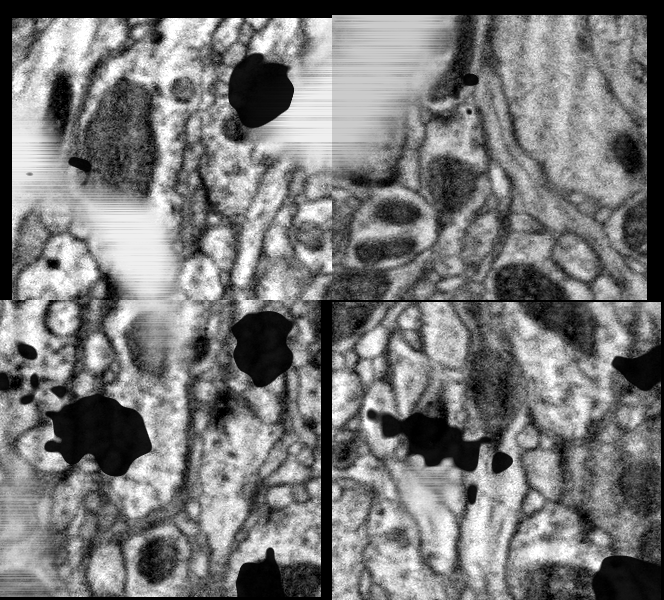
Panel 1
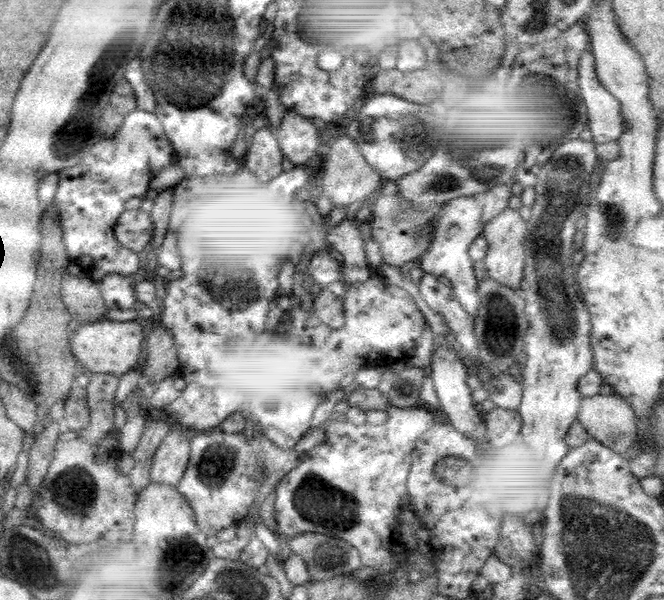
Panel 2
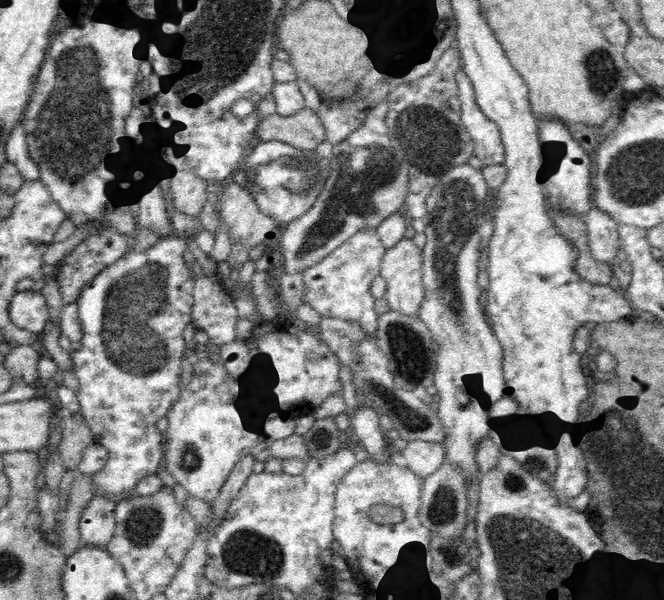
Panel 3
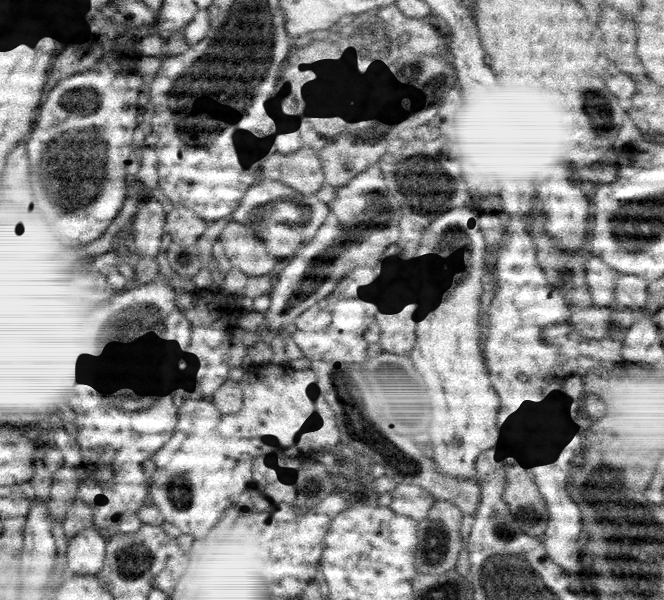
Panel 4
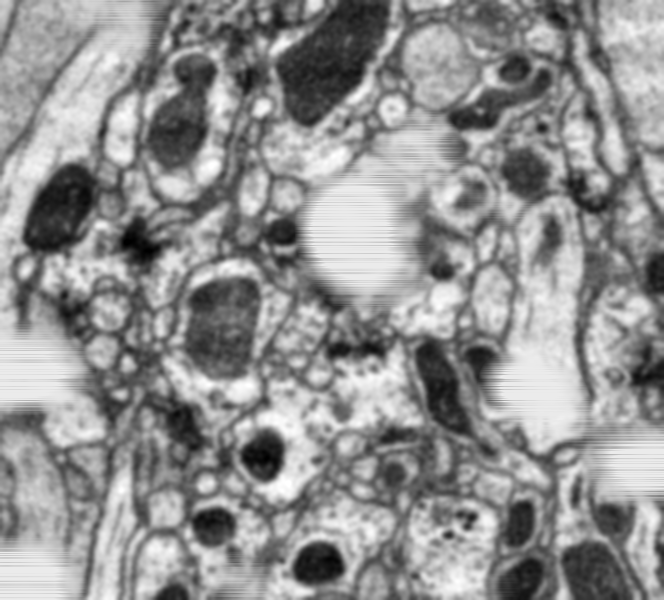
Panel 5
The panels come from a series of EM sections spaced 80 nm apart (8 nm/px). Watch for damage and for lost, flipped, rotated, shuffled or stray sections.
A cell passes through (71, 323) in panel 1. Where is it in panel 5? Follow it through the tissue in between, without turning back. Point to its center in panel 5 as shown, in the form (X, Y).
(109, 312)

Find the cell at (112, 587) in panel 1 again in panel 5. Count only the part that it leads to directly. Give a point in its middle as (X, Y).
(167, 510)

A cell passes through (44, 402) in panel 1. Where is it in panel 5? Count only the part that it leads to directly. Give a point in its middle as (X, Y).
(101, 350)

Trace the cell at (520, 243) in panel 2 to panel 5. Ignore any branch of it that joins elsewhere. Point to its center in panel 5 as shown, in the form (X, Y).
(491, 294)

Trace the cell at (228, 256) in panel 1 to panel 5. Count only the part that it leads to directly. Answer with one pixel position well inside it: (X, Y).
(286, 195)

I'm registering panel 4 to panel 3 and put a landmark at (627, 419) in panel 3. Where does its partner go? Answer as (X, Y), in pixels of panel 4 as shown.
(619, 471)

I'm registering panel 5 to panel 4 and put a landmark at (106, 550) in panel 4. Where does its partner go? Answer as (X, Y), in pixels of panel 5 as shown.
(186, 517)

